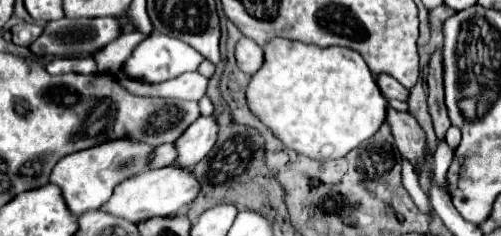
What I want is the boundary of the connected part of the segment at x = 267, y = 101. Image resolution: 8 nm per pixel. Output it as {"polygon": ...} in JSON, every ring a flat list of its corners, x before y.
{"polygon":[[275,37,263,47,263,67,251,75,247,85,247,107,271,129,271,133,289,149,315,161,331,161,345,157,361,141,369,139,385,121,387,99,373,81,367,63,359,53,345,47,317,47,301,41]]}

